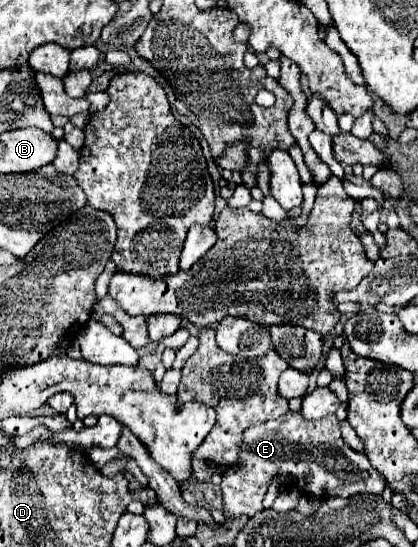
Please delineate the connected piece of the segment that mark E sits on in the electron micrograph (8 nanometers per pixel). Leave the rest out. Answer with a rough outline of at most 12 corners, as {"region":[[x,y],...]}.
{"region":[[287,411],[241,437],[223,473],[227,521],[253,517],[275,477],[317,499],[381,495],[341,463],[339,419]]}

